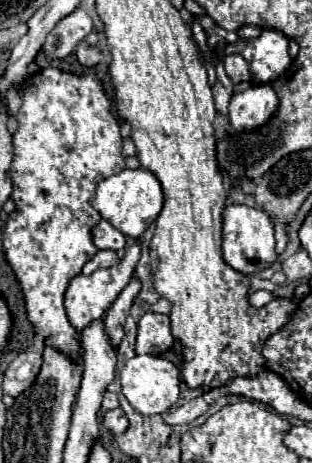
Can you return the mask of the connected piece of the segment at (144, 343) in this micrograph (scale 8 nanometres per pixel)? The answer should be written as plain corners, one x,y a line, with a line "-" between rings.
147,312
137,324
137,354
163,354
173,344
169,318
165,314

